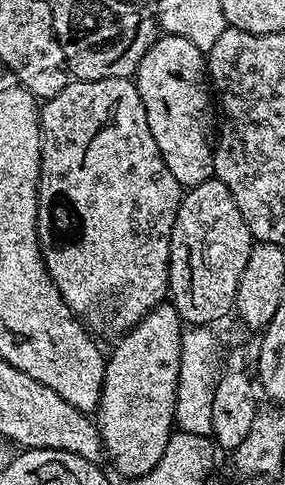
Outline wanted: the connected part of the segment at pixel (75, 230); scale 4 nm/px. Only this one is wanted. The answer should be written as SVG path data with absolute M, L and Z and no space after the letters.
M132 79L72 81L66 89L62 89L62 93L58 93L58 97L47 100L40 107L40 184L38 185L38 221L36 222L40 252L46 269L55 281L57 289L62 293L66 305L70 305L72 312L83 322L89 332L97 336L119 337L124 332L131 331L135 323L142 321L142 317L146 317L146 313L150 313L157 305L165 302L168 295L170 237L181 198L180 183L174 181L174 173L166 169L166 161L162 161L162 153L158 153L154 133L150 133L150 121L146 121L146 109L142 105L142 97Z

